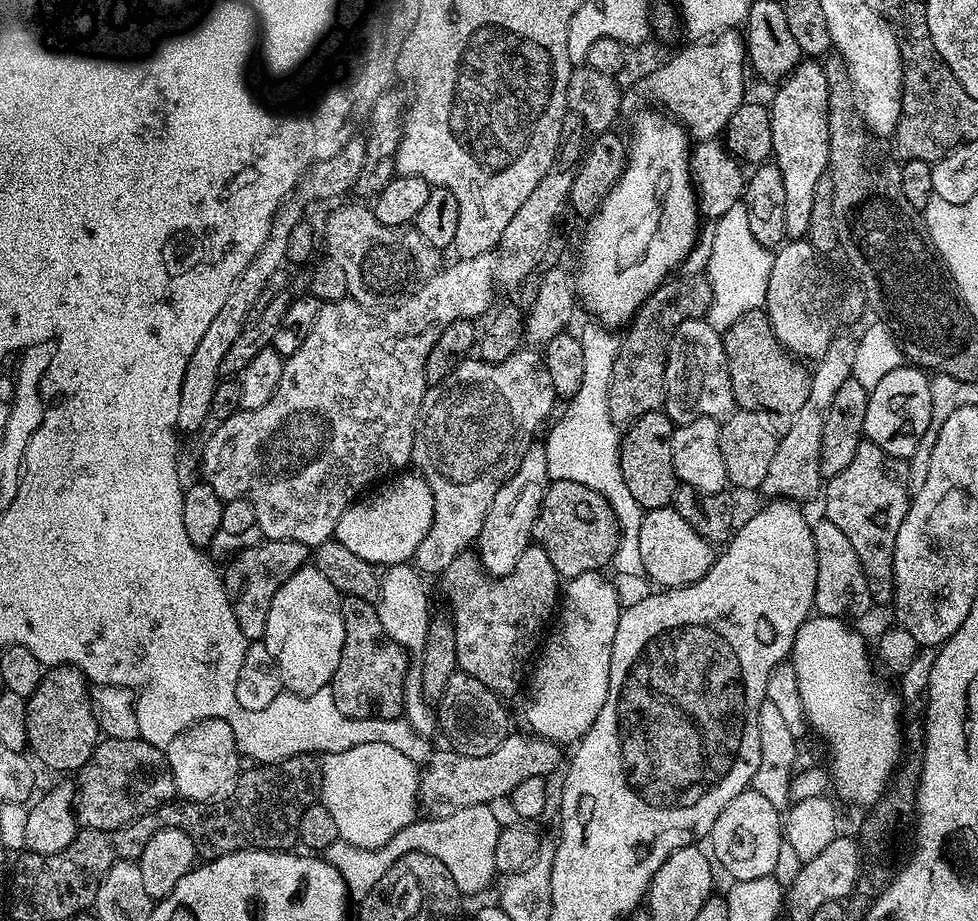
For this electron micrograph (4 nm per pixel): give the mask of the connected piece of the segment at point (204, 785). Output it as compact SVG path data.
M224 719L200 720L176 735L165 751L177 793L192 801L208 803L229 797L240 783L242 757L233 728Z

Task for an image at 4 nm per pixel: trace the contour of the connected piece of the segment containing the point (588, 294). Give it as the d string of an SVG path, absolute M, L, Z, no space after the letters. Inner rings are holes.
M655 111L644 112L637 118L632 140L630 136L627 145L628 158L624 161L622 174L585 223L588 225L584 228L584 245L580 248L580 269L574 272L574 287L579 303L583 307L585 304L597 316L593 317L604 326L624 326L631 321L652 291L669 279L677 271L675 268L691 254L696 244L696 231L702 221L692 175L690 133L683 123L677 122L671 115Z

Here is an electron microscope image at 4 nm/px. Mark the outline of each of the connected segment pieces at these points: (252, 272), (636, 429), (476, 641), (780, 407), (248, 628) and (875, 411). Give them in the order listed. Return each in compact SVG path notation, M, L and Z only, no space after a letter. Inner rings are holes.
M292 202L281 204L280 209L276 211L276 216L270 222L272 229L266 242L260 245L258 254L252 259L250 266L246 266L246 270L242 270L242 274L234 282L230 294L226 294L226 302L222 302L222 310L218 310L218 314L210 321L206 334L202 334L202 338L198 341L194 354L190 354L190 362L186 362L186 374L182 378L182 390L178 398L176 427L181 433L196 432L204 423L209 423L214 402L214 390L222 379L222 360L226 358L226 350L230 350L234 338L238 338L238 334L242 334L242 330L248 325L254 309L261 303L260 296L263 297L266 293L267 282L273 276L274 271L285 267L284 251L288 243L288 235L291 227L301 219L301 216L302 212L299 212Z
M662 410L642 414L632 424L629 424L626 431L620 438L620 465L622 466L622 478L626 478L626 487L630 494L634 494L634 502L638 502L641 508L666 508L673 503L678 487L676 471L674 470L674 454L670 454L670 442L672 441L673 430L672 419Z
M529 546L522 558L518 558L512 573L497 578L488 575L480 565L479 555L469 550L458 554L439 580L452 607L450 615L458 638L459 671L478 678L478 682L501 698L514 695L529 675L530 665L545 639L544 627L551 616L553 619L562 596L562 577L554 570L554 562L550 562L544 548Z
M757 310L738 318L738 322L734 322L734 326L726 329L722 335L728 368L732 372L736 408L746 412L762 412L772 418L796 416L810 394L812 378L809 369L804 369L804 364L774 334L767 311ZM739 371L749 378L742 378Z
M264 538L248 549L237 551L231 557L228 569L223 569L224 589L232 599L232 609L238 618L238 626L245 640L263 641L266 630L266 614L270 614L270 602L274 594L282 590L282 582L290 578L299 568L305 567L310 560L309 545L293 540L270 540Z
M901 364L899 367L890 371L878 382L878 385L869 391L866 408L866 422L863 423L865 439L892 457L900 459L911 459L925 433L931 429L933 407L930 397L931 379L923 370L913 364Z

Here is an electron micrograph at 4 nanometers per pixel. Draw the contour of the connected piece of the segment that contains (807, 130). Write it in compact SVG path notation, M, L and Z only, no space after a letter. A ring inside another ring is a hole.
M812 58L801 59L800 65L787 78L779 81L777 88L780 89L777 90L776 97L770 101L771 155L782 170L782 182L786 186L786 237L788 240L802 240L808 234L818 178L828 171L828 87L823 63Z

